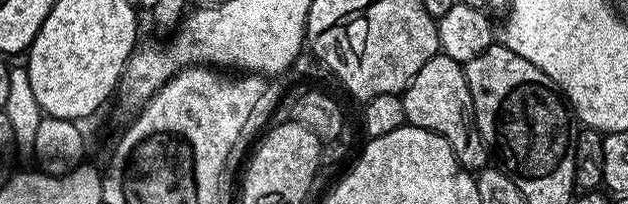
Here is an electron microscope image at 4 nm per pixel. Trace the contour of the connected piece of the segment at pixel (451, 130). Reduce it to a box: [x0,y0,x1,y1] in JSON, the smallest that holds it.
[401,52,491,172]

